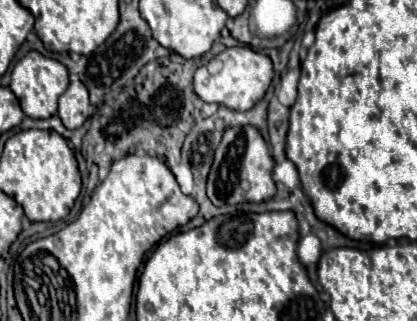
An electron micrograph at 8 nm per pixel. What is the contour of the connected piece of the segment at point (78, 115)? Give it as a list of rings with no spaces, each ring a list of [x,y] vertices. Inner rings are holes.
[[[72,76],[68,90],[58,100],[58,116],[66,128],[80,128],[88,118],[88,90],[86,86]]]

